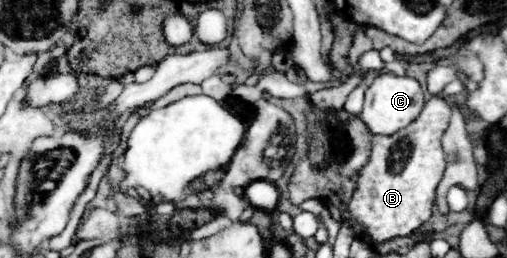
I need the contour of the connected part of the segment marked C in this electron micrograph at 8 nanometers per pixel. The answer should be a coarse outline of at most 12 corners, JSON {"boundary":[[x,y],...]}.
{"boundary":[[381,73],[365,91],[361,121],[393,135],[425,105],[423,85]]}

